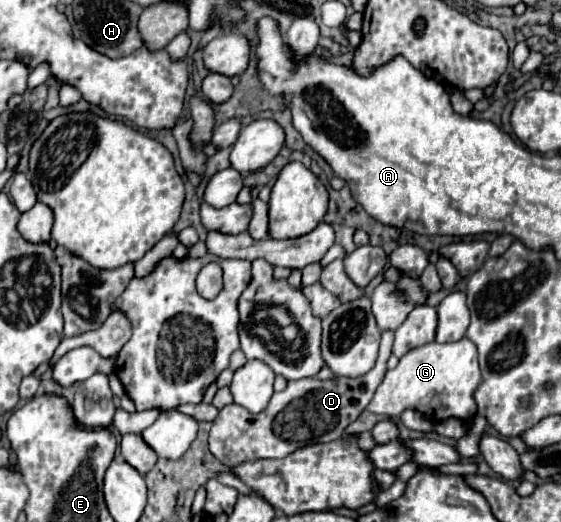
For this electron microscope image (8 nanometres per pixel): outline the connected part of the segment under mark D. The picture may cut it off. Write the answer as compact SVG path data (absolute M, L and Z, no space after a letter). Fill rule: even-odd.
M382 331L380 353L376 365L362 377L334 377L334 379L316 379L304 377L298 381L288 381L286 389L274 393L268 407L258 415L252 415L244 407L230 403L226 405L212 423L210 429L210 453L226 467L238 467L242 463L252 463L258 459L280 459L292 451L312 445L328 443L340 439L344 429L360 417L374 397L374 391L386 375L386 361L390 357L390 347L394 341L394 331Z

